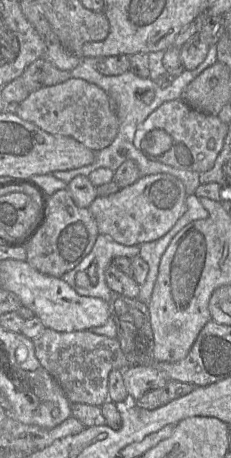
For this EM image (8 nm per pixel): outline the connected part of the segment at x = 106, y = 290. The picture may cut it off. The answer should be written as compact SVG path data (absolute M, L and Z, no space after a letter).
M99 234L91 252L73 270L65 273L62 280L81 296L109 302L111 290L105 280L106 268L115 257L132 259L139 251L139 245L125 246Z

